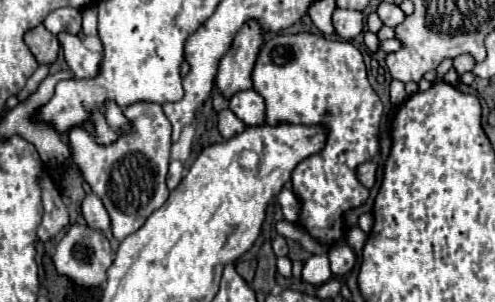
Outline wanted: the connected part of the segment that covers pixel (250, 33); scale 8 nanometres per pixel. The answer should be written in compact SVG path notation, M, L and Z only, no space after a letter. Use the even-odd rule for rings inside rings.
M248 20L234 36L228 52L220 60L216 84L226 98L252 88L252 68L258 58L264 32L258 20Z

